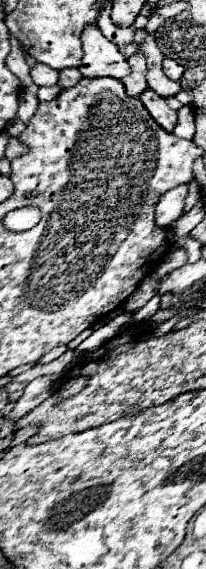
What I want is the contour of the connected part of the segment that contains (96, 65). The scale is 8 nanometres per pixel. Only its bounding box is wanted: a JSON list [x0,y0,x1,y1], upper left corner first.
[80,25,130,79]

